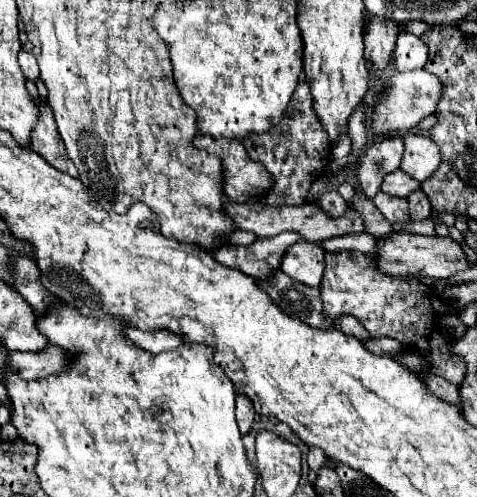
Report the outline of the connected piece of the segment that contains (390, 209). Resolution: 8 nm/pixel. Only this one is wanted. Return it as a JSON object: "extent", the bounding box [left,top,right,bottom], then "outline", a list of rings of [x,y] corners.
{"extent":[373,191,411,223],"outline":[[[379,191],[373,197],[375,207],[385,215],[385,219],[389,223],[403,223],[403,221],[411,221],[409,219],[409,211],[407,211],[407,199],[397,199],[397,197],[389,197],[383,191]]]}

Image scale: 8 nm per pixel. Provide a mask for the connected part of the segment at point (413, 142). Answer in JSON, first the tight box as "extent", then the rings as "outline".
{"extent":[401,135,441,183],"outline":[[[417,135],[403,137],[405,155],[401,161],[401,169],[409,173],[413,179],[423,183],[441,163],[441,155],[437,145],[431,139],[419,139]]]}

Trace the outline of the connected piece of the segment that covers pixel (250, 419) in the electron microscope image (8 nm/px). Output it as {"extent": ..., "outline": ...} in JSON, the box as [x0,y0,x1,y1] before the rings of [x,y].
{"extent":[237,397,255,435],"outline":[[[237,397],[237,423],[239,423],[241,435],[247,435],[255,423],[253,403],[249,403],[249,399],[245,397]]]}

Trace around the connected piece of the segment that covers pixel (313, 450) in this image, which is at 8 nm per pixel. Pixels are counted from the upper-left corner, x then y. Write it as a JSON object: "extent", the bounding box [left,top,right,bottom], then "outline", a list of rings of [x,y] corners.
{"extent":[307,447,325,473],"outline":[[[309,447],[309,453],[307,453],[307,463],[309,463],[311,471],[319,473],[321,465],[325,463],[325,453],[323,453],[323,451],[317,451],[317,447]]]}

